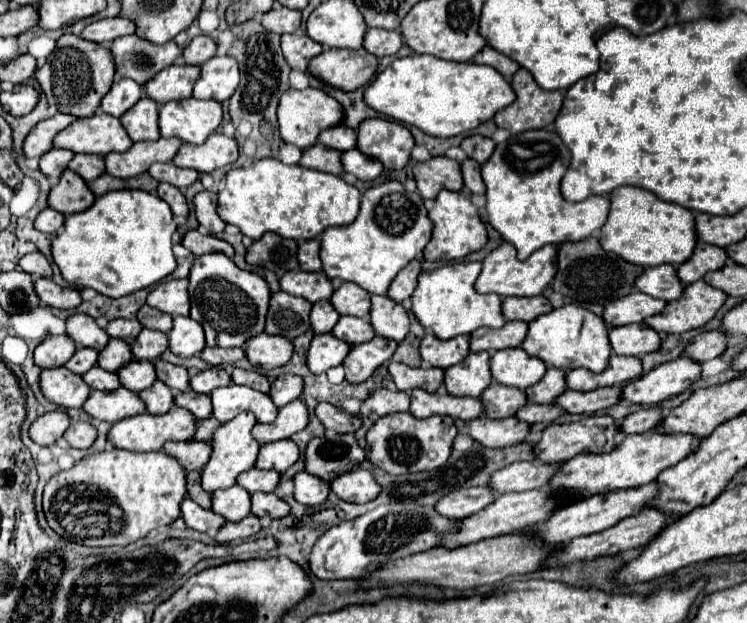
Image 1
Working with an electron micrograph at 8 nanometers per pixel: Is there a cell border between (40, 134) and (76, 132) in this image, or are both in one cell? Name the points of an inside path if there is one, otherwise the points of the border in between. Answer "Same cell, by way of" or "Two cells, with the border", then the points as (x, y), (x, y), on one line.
Two cells, with the border (53, 149), (54, 136), (56, 136), (58, 132), (64, 130), (64, 128), (66, 126), (69, 126), (72, 122), (75, 122), (77, 119)

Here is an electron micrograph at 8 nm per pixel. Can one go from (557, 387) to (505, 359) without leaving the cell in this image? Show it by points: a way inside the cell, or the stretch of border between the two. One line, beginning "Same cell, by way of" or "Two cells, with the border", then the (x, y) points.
Two cells, with the border (525, 391), (528, 386), (533, 386), (542, 379), (547, 367)

